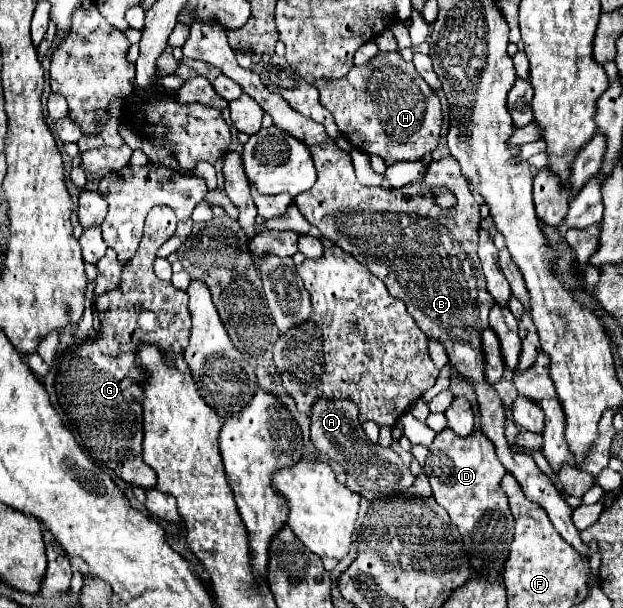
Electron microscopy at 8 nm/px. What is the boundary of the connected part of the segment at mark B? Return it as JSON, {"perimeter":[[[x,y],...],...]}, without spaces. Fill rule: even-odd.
{"perimeter":[[[195,21],[195,25],[191,25],[191,37],[183,45],[183,55],[219,67],[227,77],[235,79],[241,85],[243,93],[255,99],[263,107],[263,111],[271,115],[273,123],[279,129],[299,137],[303,143],[309,143],[317,169],[317,181],[309,191],[295,197],[295,203],[301,209],[303,217],[311,225],[315,225],[323,237],[351,253],[359,263],[367,265],[369,271],[387,285],[387,291],[407,305],[407,311],[415,319],[419,329],[429,339],[435,339],[445,347],[449,363],[475,385],[481,431],[493,441],[503,467],[515,475],[515,479],[523,487],[525,497],[539,503],[547,511],[559,535],[569,541],[579,553],[587,555],[589,547],[581,543],[579,531],[571,521],[573,509],[557,493],[553,481],[535,465],[533,457],[529,453],[513,451],[507,443],[507,409],[495,387],[487,385],[487,377],[483,373],[485,361],[479,337],[483,335],[485,327],[489,327],[489,311],[495,303],[491,301],[491,295],[483,285],[483,273],[479,273],[479,205],[469,191],[467,177],[463,177],[459,163],[451,155],[447,155],[439,161],[431,161],[421,181],[409,183],[399,189],[365,187],[355,177],[351,157],[347,153],[341,153],[341,149],[325,133],[325,127],[321,123],[315,123],[313,119],[295,111],[279,93],[271,93],[261,83],[257,73],[239,67],[235,51],[227,43],[227,35],[223,33],[223,29],[219,29],[219,25],[215,25],[215,21]],[[433,187],[447,187],[457,197],[457,203],[449,209],[443,209],[441,205],[437,205],[435,195],[431,193]]]}

